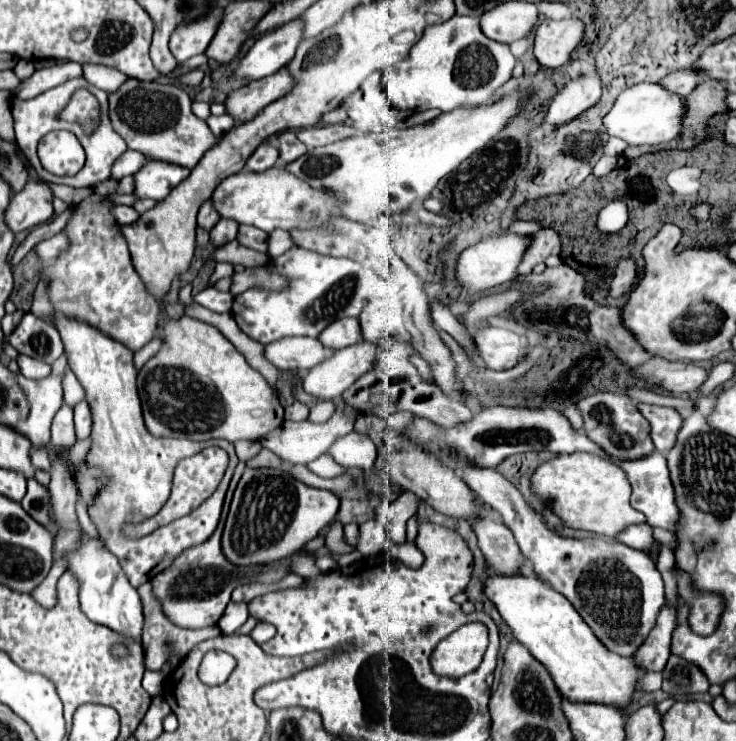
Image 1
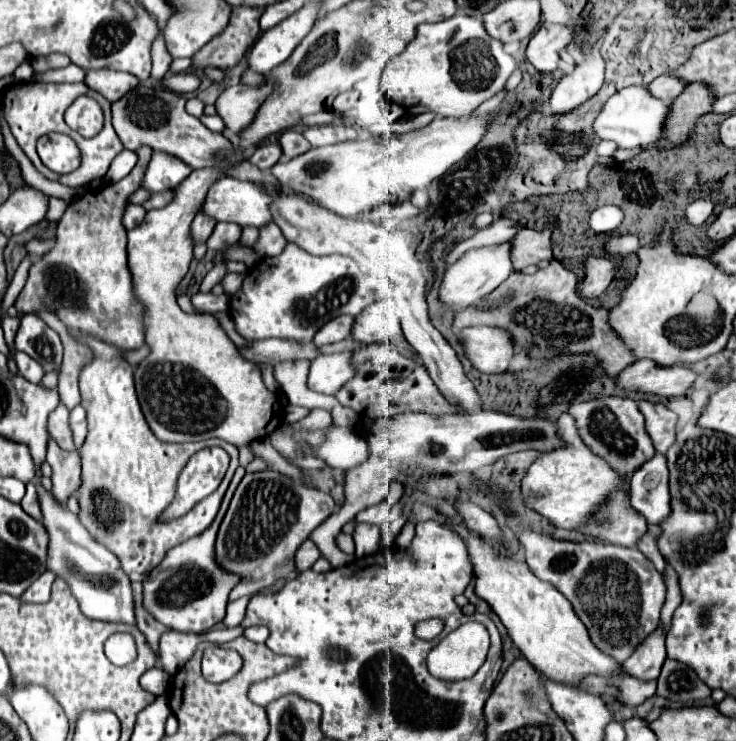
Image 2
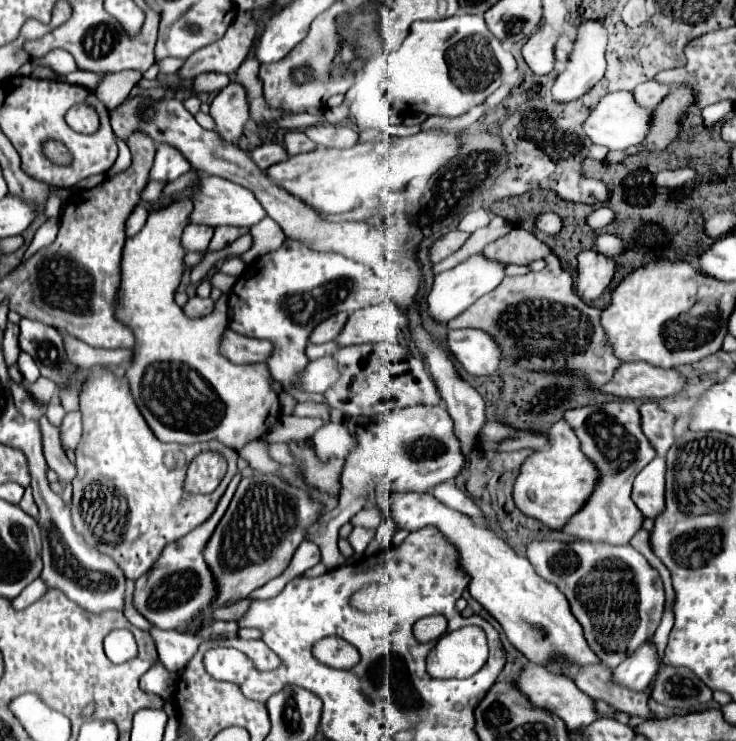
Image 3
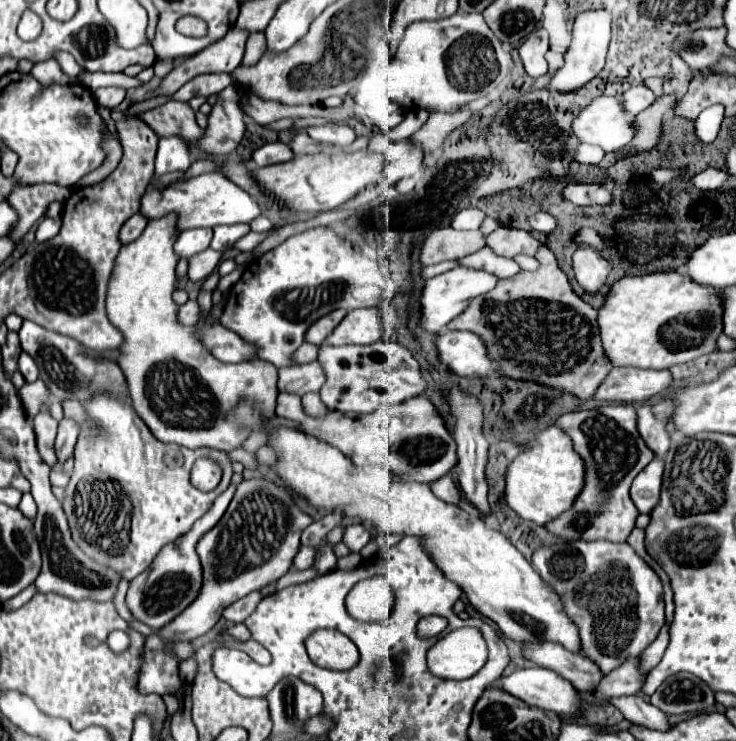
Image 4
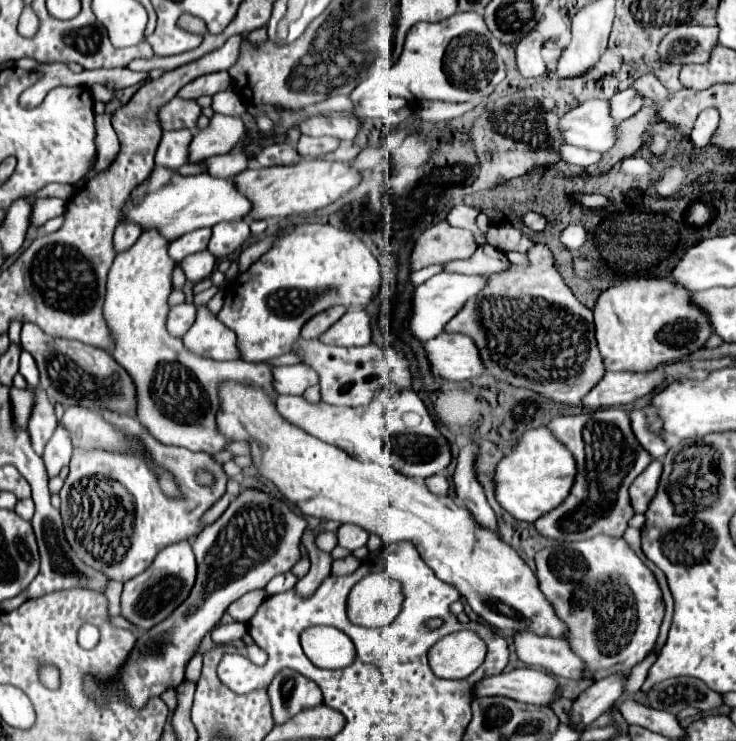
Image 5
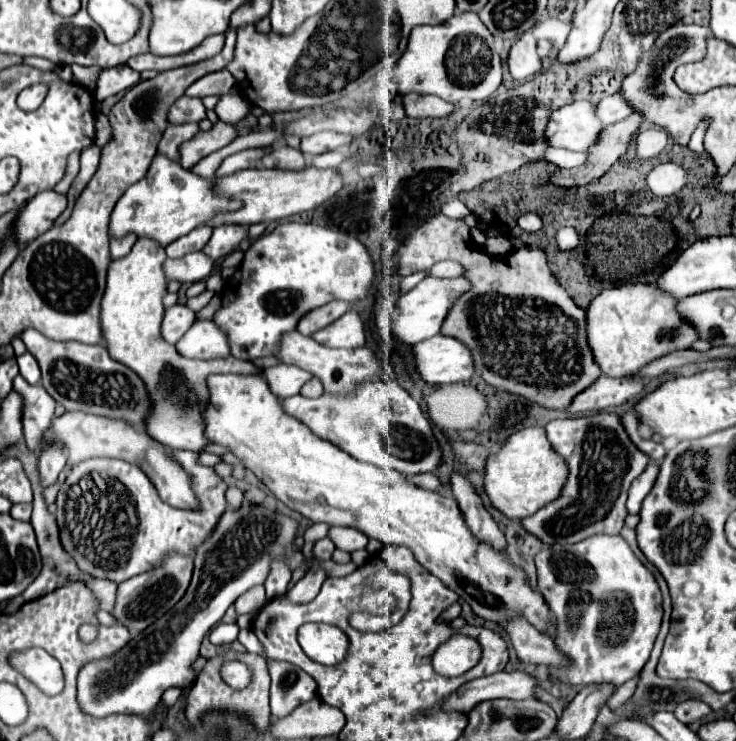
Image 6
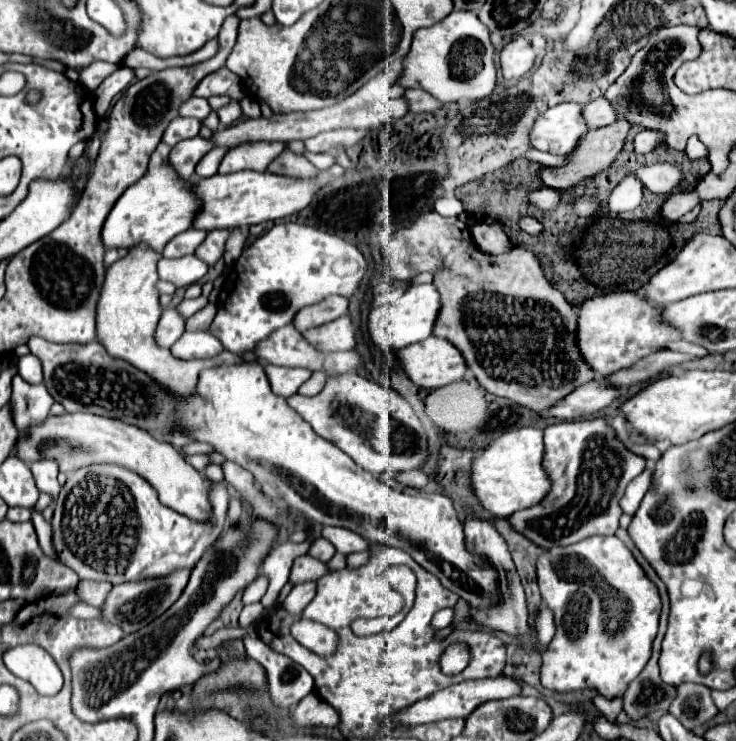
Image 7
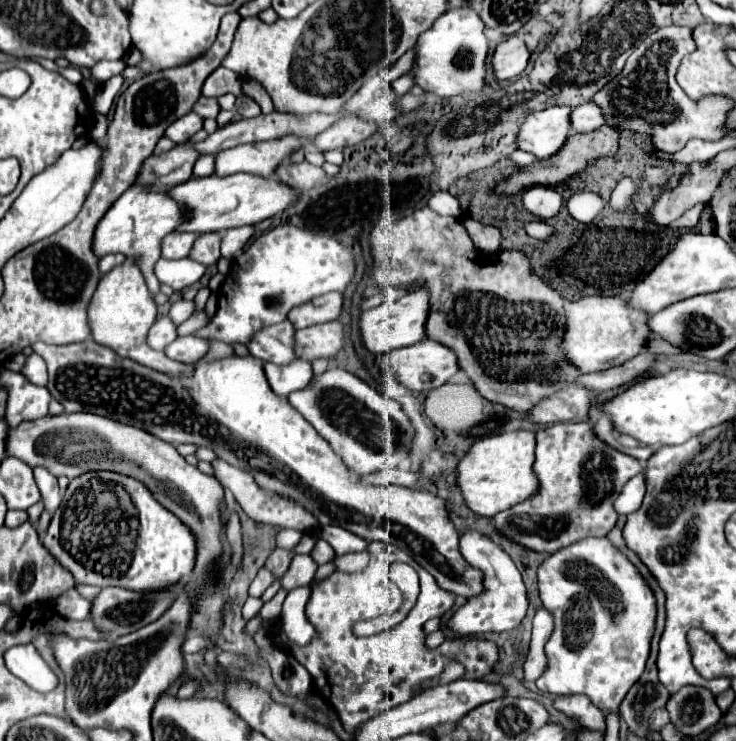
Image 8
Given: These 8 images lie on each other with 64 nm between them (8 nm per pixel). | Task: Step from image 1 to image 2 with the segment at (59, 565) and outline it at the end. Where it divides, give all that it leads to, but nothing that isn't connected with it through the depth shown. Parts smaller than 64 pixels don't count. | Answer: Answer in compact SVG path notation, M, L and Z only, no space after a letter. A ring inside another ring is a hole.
M44 572L36 582L32 582L32 588L28 588L20 600L22 602L48 602L50 600L50 588L54 582L54 574L52 572Z

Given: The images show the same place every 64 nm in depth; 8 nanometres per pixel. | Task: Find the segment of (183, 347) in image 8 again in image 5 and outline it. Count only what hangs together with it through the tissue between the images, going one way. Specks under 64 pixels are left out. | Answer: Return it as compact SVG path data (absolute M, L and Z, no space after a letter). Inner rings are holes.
M200 306L198 318L192 328L182 336L184 346L192 354L200 354L212 360L236 360L240 358L236 348L236 334L226 328L206 306Z

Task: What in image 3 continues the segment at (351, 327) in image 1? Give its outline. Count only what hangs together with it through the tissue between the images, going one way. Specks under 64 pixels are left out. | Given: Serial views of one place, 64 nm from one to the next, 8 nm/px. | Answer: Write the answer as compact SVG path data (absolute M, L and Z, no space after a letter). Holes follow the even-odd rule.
M334 314L332 318L326 318L324 322L320 322L320 326L316 326L316 330L312 330L310 342L312 344L324 344L324 342L334 340L340 334L346 320L348 320L348 314Z

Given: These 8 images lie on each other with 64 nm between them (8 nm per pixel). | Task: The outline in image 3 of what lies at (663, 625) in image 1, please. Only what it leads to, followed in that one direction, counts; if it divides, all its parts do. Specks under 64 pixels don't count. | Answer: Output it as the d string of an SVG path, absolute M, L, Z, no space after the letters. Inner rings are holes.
M646 642L636 650L636 654L628 656L620 666L612 670L612 682L620 686L628 686L628 690L646 690L652 676L656 674L660 662L652 642Z

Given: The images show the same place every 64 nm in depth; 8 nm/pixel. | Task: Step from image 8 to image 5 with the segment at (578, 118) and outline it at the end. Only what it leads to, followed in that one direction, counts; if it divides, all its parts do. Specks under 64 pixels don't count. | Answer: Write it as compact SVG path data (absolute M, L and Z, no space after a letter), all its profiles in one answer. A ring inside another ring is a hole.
M628 88L620 94L614 94L614 98L608 100L608 104L610 104L610 116L614 120L624 120L640 110L640 106L644 104L644 98L640 98L632 88Z

